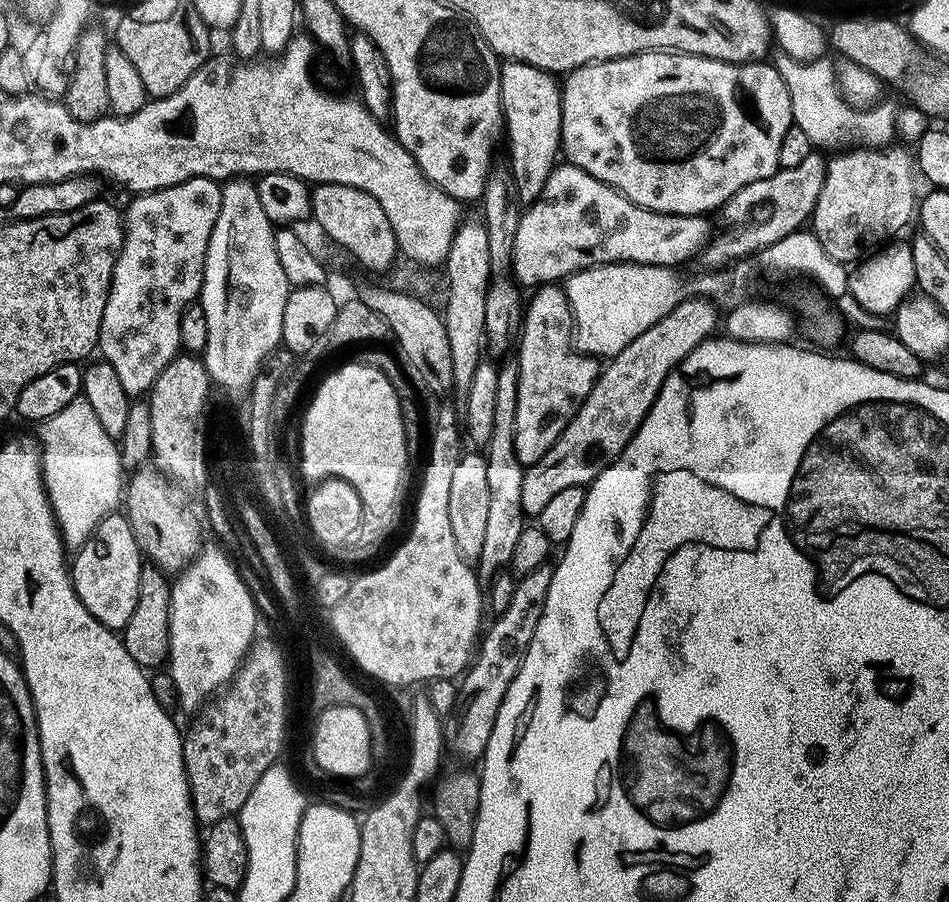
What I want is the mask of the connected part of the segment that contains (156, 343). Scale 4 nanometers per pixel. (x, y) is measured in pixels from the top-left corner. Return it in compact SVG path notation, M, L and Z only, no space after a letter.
M195 176L181 184L175 184L169 188L160 188L157 192L142 192L131 197L132 200L122 212L124 221L124 244L120 248L120 256L116 260L116 265L112 271L112 285L106 298L106 306L102 314L102 326L100 327L100 342L98 352L103 363L114 366L114 374L118 374L122 382L122 390L130 398L140 398L152 391L155 380L166 369L172 359L180 355L180 327L182 326L182 314L190 307L197 303L200 288L203 286L204 263L206 262L207 246L210 242L211 231L214 230L215 219L218 218L220 202L221 185L217 181L206 178L205 176Z

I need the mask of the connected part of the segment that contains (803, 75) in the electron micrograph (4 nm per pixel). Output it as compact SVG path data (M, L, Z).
M781 51L773 55L773 69L786 82L791 96L793 125L800 127L810 139L812 146L820 150L825 150L824 148L840 150L853 142L870 148L884 148L891 145L896 134L899 105L896 106L894 101L886 98L869 109L851 107L841 97L836 85L834 65L827 60L821 58L812 62L800 62Z

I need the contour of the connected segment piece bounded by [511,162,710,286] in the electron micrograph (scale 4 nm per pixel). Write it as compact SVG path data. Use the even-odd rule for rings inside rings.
M560 162L546 178L541 196L523 209L517 233L514 234L511 275L521 285L543 286L563 281L583 268L596 268L600 264L653 264L675 269L676 264L684 263L691 256L692 259L699 257L710 239L708 220L709 217L704 214L675 216L669 212L651 212L630 202L617 188L586 174L586 170Z

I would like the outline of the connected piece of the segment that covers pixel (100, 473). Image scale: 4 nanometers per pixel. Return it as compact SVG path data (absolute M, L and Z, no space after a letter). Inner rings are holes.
M82 398L70 402L58 414L39 425L38 447L44 488L56 516L56 525L69 549L79 550L92 532L122 500L120 450L117 441L102 430L90 402Z

